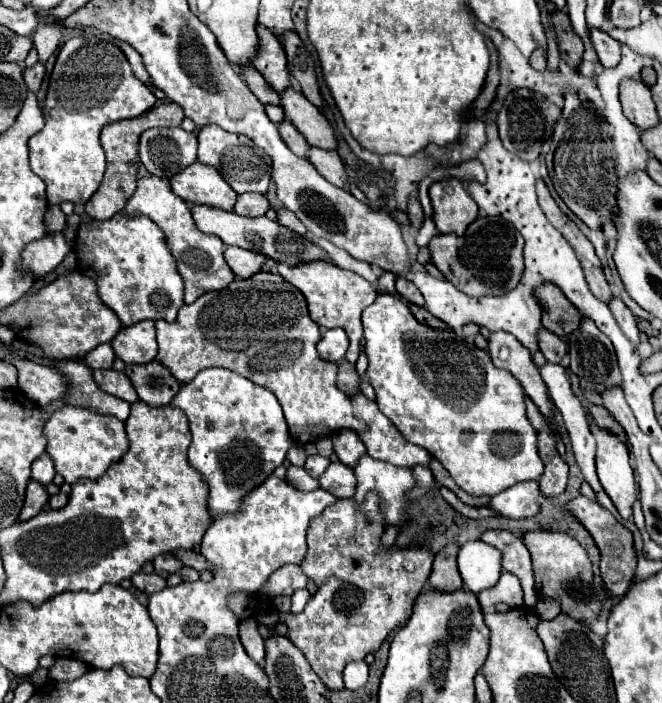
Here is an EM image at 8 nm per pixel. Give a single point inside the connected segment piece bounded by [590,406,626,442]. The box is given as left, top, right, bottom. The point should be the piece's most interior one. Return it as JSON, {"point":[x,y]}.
{"point":[602,417]}

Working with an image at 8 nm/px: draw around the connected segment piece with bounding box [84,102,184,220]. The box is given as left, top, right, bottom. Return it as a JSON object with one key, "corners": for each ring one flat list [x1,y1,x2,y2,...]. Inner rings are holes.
{"corners":[[162,102,154,108,150,108,148,112,136,116,136,118,126,118,126,120,120,120,120,122,112,122,112,124,106,124,102,128,102,134,100,134,100,142,102,142,102,148,106,152,106,174,104,174,104,180,100,184,100,188,96,190,96,194,86,202,84,206,84,212,94,218,94,220,106,220,106,218,112,218,114,214,122,212,122,208,126,206,128,198,134,194,136,190,136,178,138,178,138,140,142,136,142,132,146,132,148,128,154,128,154,126,180,126,184,120,184,112,178,104,174,102]]}

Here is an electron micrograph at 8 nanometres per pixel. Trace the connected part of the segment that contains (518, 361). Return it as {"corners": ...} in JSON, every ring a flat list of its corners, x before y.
{"corners":[[492,332,488,344,494,366,508,370,522,384,524,392,532,398,542,416,552,422,552,400,548,400,548,390,544,388,544,380,540,380,538,366,532,362,530,352,506,332]]}

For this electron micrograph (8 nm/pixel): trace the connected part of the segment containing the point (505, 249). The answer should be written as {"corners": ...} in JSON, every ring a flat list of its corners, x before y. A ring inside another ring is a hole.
{"corners":[[478,218,468,226,464,236,438,234,428,242,432,262,444,278,474,298,500,296,504,290,510,290,520,282,524,270,522,248,524,238,510,222,502,218]]}

